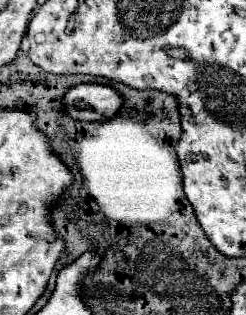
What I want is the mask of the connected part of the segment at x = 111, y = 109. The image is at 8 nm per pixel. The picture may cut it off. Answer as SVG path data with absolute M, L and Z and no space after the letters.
M78 84L64 96L64 108L76 120L110 120L122 104L122 94L106 84Z

